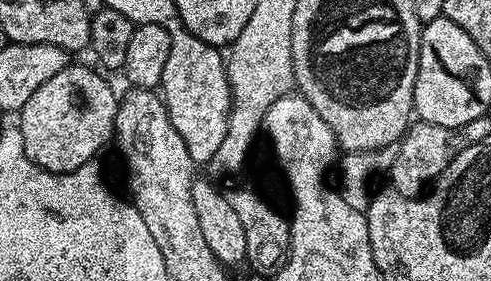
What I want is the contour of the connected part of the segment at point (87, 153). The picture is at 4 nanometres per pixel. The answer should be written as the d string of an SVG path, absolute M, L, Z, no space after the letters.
M68 63L49 82L45 82L38 90L33 90L33 98L25 102L18 113L17 127L23 136L27 157L37 166L50 172L72 172L81 166L92 163L94 157L108 143L112 143L115 135L115 115L119 109L119 100L111 89L111 84L102 76L102 71L94 72L83 64Z

